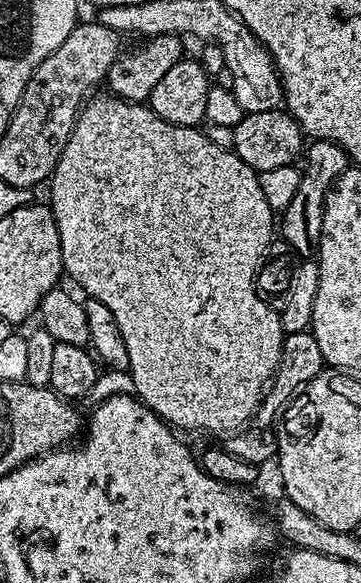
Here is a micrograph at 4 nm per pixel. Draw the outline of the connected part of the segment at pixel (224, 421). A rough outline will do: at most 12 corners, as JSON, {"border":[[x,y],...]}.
{"border":[[91,95],[62,267],[142,403],[241,429],[282,361],[259,173]]}

